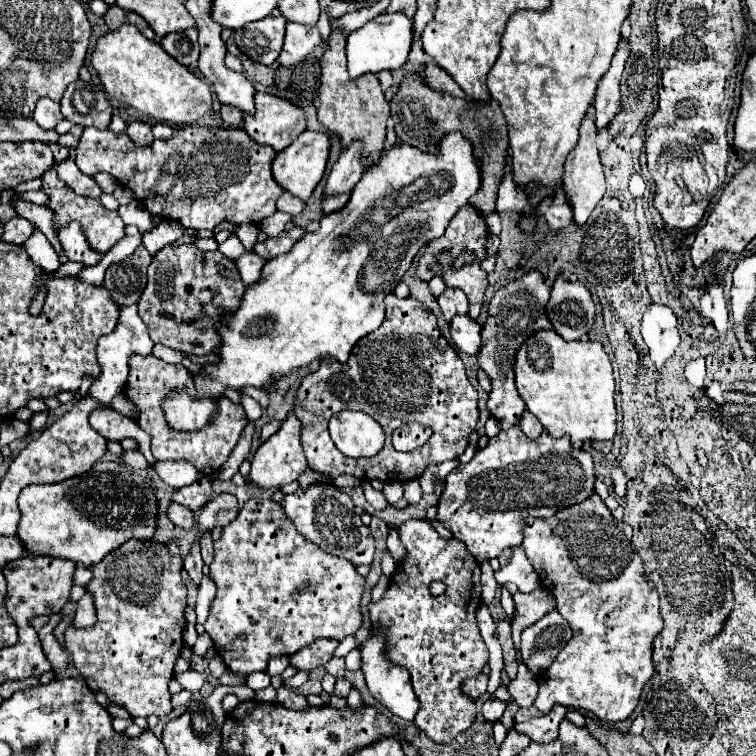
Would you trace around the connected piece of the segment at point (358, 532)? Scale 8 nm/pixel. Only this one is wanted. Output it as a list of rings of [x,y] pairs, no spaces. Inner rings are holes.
[[[313,484],[307,490],[297,490],[295,494],[285,496],[281,502],[287,516],[293,520],[295,528],[307,536],[307,540],[319,544],[325,552],[331,552],[335,556],[343,556],[351,560],[355,566],[359,564],[371,564],[373,562],[373,536],[369,526],[361,522],[361,518],[353,510],[353,502],[347,494],[343,494],[333,484]]]

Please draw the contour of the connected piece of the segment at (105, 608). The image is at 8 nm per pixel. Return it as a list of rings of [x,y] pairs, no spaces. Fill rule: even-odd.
[[[127,540],[127,544],[123,544],[123,548],[119,548],[119,552],[111,552],[111,556],[105,556],[99,564],[95,564],[95,568],[91,568],[93,572],[93,580],[85,586],[85,590],[93,596],[93,604],[97,610],[97,622],[89,628],[77,628],[73,624],[67,626],[65,630],[65,648],[69,650],[75,668],[85,676],[93,676],[99,684],[99,690],[107,694],[107,698],[119,706],[123,706],[127,712],[131,712],[131,716],[167,716],[171,712],[171,694],[167,690],[169,680],[173,678],[173,664],[181,654],[183,648],[183,628],[187,624],[185,620],[185,608],[187,608],[187,588],[181,580],[181,570],[183,570],[183,560],[181,560],[181,550],[179,550],[179,540],[169,540],[167,544],[159,544],[153,540]]]

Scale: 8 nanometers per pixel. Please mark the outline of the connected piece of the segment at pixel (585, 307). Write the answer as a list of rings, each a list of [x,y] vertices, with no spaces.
[[[557,278],[547,302],[547,318],[553,330],[567,342],[589,334],[595,322],[595,302],[581,282]]]

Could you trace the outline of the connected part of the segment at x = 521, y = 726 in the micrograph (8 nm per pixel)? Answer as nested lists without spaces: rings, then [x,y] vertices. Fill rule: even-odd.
[[[557,704],[549,714],[541,716],[541,718],[531,718],[527,722],[515,722],[515,730],[527,734],[533,742],[545,744],[551,742],[559,736],[559,724],[565,718],[569,708],[563,708],[561,704]]]

